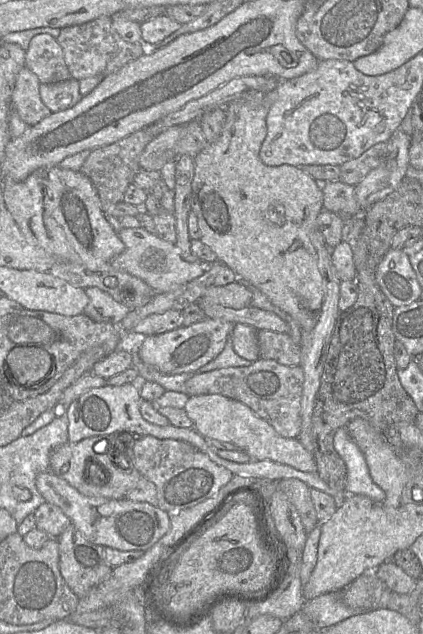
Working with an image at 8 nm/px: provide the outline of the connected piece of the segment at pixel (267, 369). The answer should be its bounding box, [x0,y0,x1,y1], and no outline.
[185,359,304,438]

